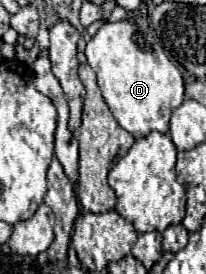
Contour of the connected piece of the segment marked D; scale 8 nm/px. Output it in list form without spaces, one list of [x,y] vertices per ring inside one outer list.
[[[107,21],[87,43],[85,55],[97,75],[105,103],[123,129],[135,139],[141,139],[151,131],[169,131],[171,111],[183,103],[183,75],[173,63],[159,61],[153,53],[151,37],[143,33],[135,21]]]

